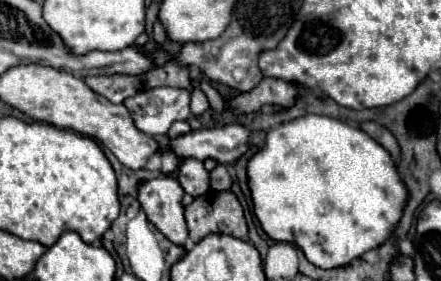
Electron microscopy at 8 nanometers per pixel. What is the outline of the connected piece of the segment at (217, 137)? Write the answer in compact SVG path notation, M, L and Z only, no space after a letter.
M241 124L223 128L203 128L177 138L169 138L169 150L177 158L213 158L219 164L233 164L249 148L251 132Z

